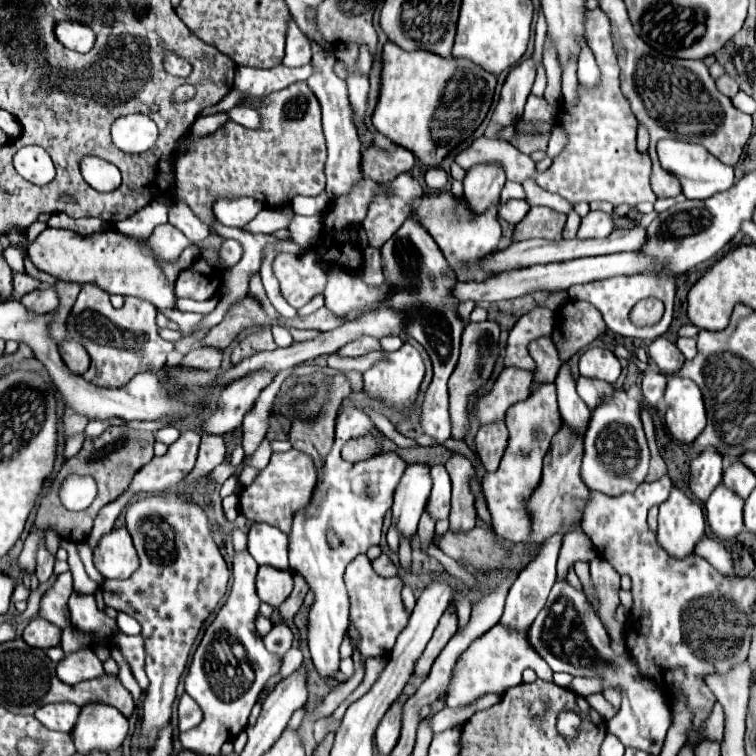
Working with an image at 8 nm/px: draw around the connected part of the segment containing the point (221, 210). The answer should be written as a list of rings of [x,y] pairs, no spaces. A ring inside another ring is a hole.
[[[237,197],[233,201],[217,201],[213,207],[215,219],[227,227],[245,227],[259,211],[263,205],[259,201],[253,201],[251,197]]]

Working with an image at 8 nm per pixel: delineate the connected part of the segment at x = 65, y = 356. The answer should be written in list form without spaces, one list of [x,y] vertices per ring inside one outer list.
[[[63,341],[59,345],[59,353],[61,353],[61,359],[69,367],[71,373],[83,375],[89,369],[91,357],[83,349],[83,345],[77,345],[77,341]]]

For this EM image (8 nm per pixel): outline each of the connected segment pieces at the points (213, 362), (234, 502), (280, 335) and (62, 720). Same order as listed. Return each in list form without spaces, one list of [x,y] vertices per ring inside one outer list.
[[[191,349],[191,351],[183,357],[181,367],[209,371],[209,369],[219,369],[221,359],[223,359],[223,353],[217,351],[217,349]]]
[[[232,494],[222,500],[222,506],[228,521],[234,521],[239,515],[238,495]]]
[[[273,326],[272,334],[278,347],[285,348],[294,342],[291,334],[283,327]]]
[[[49,703],[41,709],[37,709],[35,717],[51,731],[63,731],[69,733],[77,721],[79,707],[73,703]]]

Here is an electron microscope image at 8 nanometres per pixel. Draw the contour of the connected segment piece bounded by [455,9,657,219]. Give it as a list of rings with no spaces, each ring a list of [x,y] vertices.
[[[601,9],[589,11],[585,33],[589,33],[589,47],[593,49],[597,65],[601,69],[601,85],[597,91],[585,91],[583,87],[579,87],[579,103],[561,113],[561,125],[565,127],[569,141],[565,149],[553,159],[547,171],[537,171],[536,163],[530,156],[520,153],[509,142],[487,137],[475,139],[469,147],[457,153],[455,161],[465,171],[477,163],[501,161],[505,165],[507,180],[522,183],[525,179],[531,178],[541,189],[557,193],[573,205],[579,201],[609,201],[613,205],[627,203],[631,207],[629,217],[635,219],[635,205],[657,199],[649,185],[651,159],[647,155],[641,155],[635,147],[639,123],[629,109],[629,101],[623,97],[619,89],[619,65],[613,47],[609,17]]]

